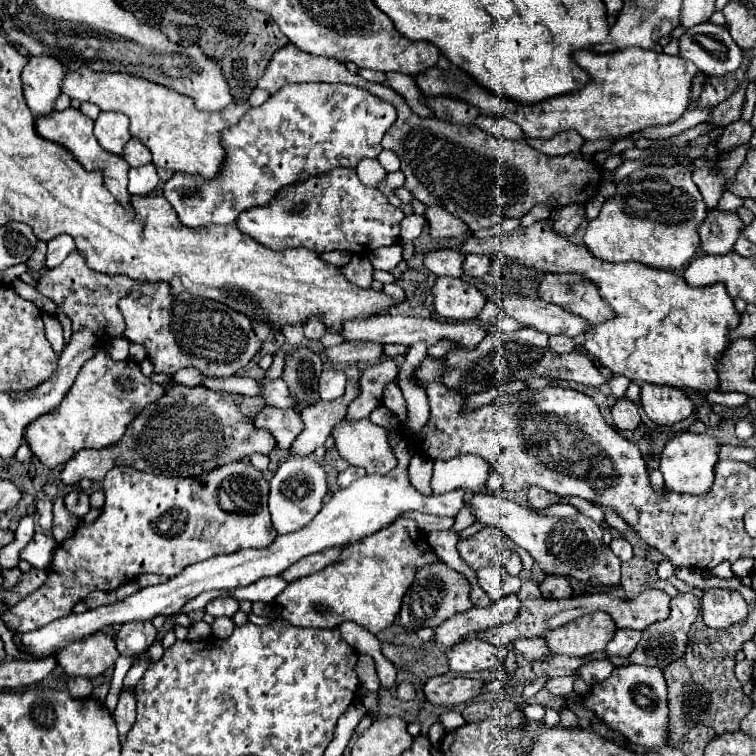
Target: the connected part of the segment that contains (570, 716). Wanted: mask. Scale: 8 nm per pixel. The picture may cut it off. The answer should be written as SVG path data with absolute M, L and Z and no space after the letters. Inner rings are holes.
M563 708L561 712L559 712L559 716L561 716L561 722L559 722L559 726L561 728L579 728L579 718L577 718L577 714L573 712L573 710L569 710L569 708Z

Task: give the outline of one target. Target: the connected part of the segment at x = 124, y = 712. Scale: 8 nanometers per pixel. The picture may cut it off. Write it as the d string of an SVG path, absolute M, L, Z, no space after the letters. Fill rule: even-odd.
M121 688L119 692L119 704L113 712L113 720L119 728L119 738L123 740L127 736L127 730L131 730L135 722L135 688Z

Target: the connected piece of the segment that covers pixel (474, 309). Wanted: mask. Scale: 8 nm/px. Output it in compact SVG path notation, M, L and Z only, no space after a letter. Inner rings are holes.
M441 276L437 278L435 286L431 288L433 292L433 304L435 312L443 320L451 322L467 322L477 318L477 314L485 306L485 296L469 282L457 278L447 278Z

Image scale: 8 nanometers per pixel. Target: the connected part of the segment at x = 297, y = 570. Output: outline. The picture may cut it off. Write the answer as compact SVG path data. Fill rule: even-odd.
M335 548L335 550L323 550L319 554L309 554L307 558L301 558L299 562L295 562L293 566L289 566L287 570L283 570L279 576L285 580L285 582L293 582L297 578L303 578L303 576L309 576L317 570L323 570L327 564L331 564L335 560L335 556L339 556L341 548Z

